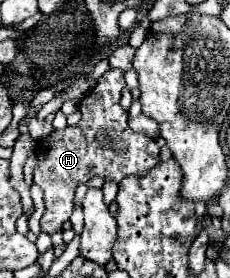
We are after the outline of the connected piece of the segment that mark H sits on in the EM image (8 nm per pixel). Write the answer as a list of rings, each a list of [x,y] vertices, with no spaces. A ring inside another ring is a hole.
[[[109,68],[99,78],[97,86],[81,100],[81,122],[77,126],[67,126],[65,130],[55,130],[49,138],[37,142],[33,182],[45,192],[45,214],[41,218],[43,232],[59,232],[63,222],[69,220],[79,184],[85,184],[93,176],[103,176],[106,181],[119,184],[127,176],[145,176],[159,162],[159,146],[155,140],[133,132],[127,124],[127,112],[119,106],[123,86],[123,70]],[[101,132],[107,132],[105,146],[97,144]]]

